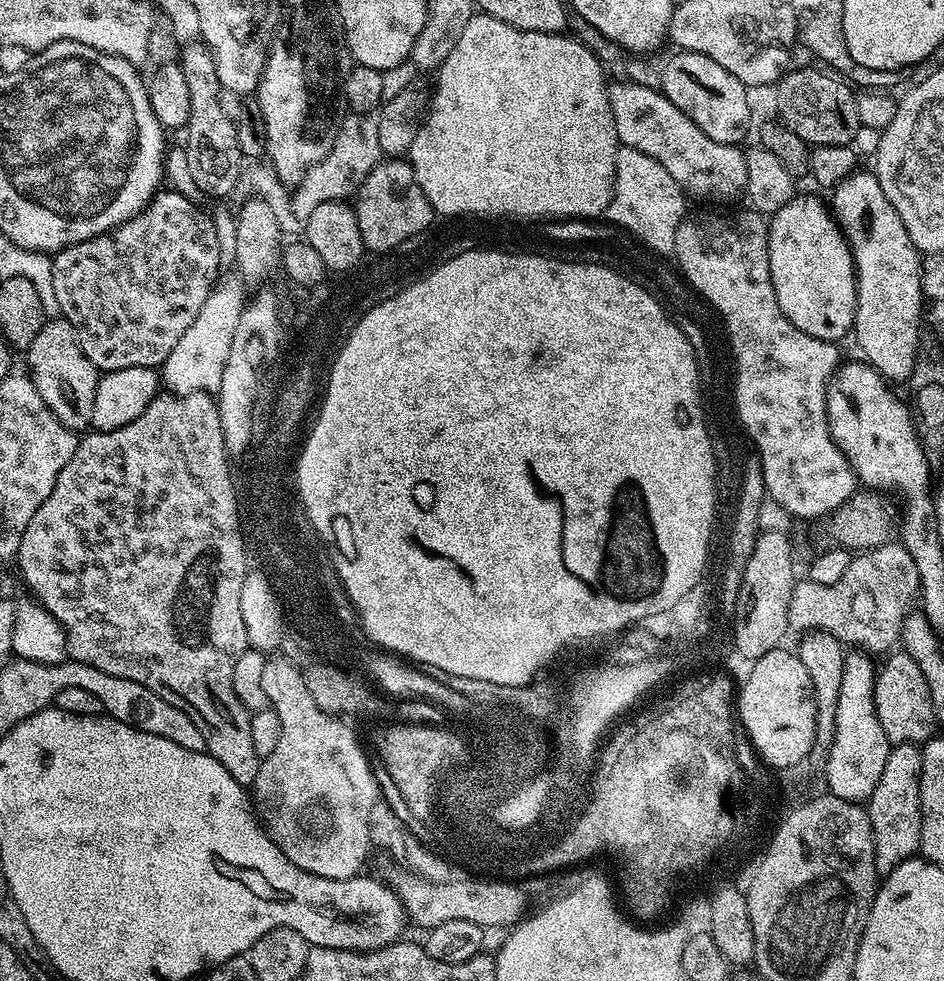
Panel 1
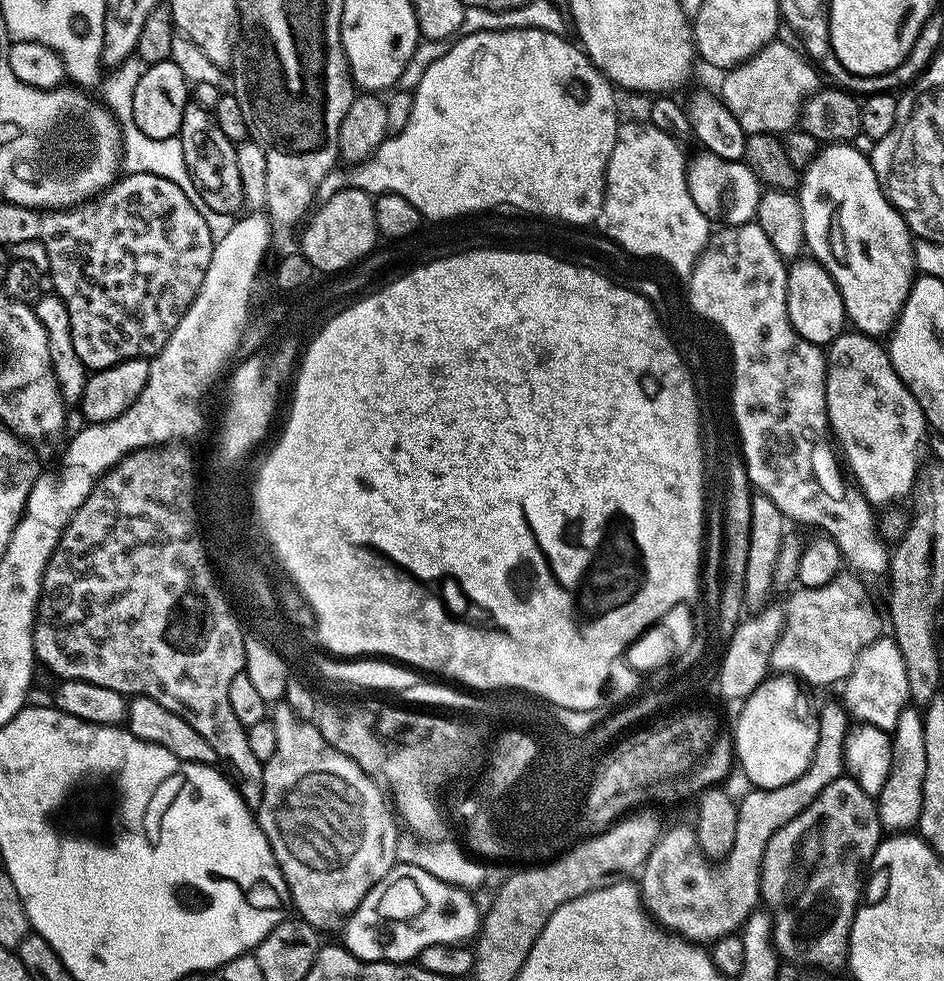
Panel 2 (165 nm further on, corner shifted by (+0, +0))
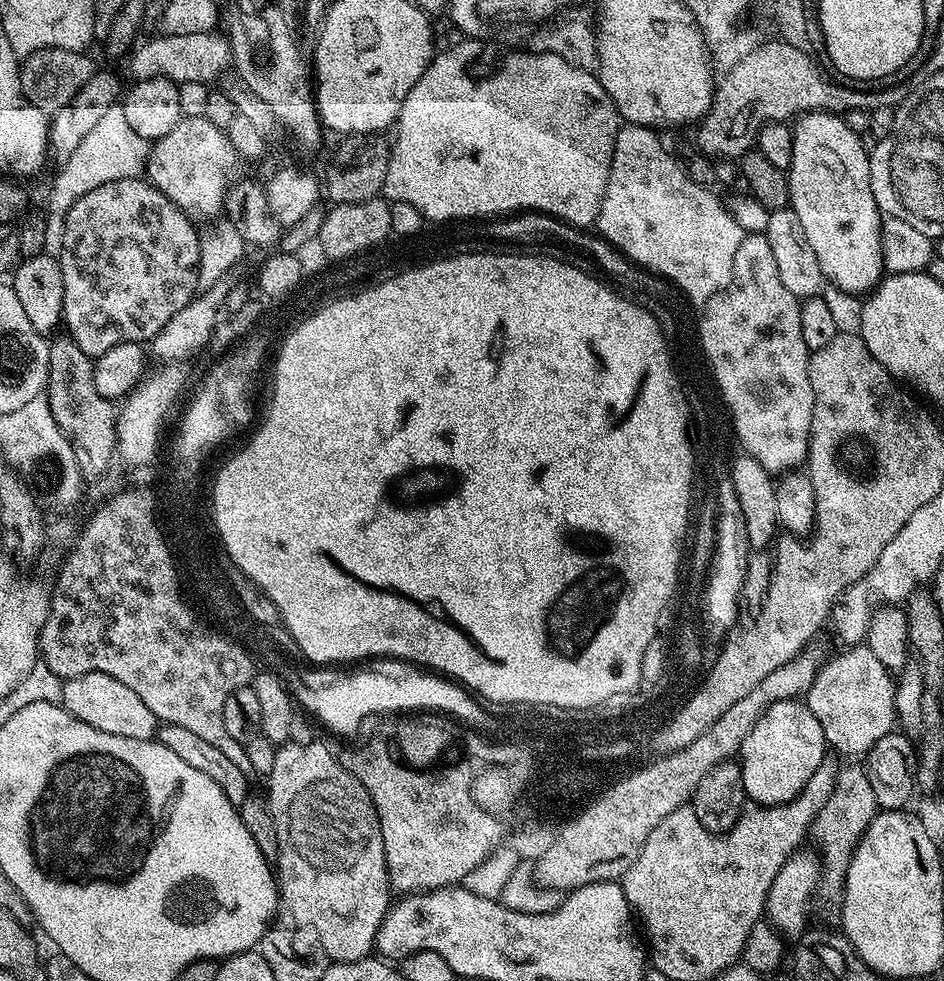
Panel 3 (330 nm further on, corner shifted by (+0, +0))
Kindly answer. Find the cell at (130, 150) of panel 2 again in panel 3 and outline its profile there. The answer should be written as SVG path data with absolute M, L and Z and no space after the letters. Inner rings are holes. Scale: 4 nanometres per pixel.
M115 104L102 114L101 120L82 138L70 158L63 161L48 196L46 214L62 218L60 228L65 228L66 216L74 202L82 198L83 194L96 190L108 182L121 181L122 178L128 177L141 177L147 167L150 152L150 142L139 137L127 125L123 105Z

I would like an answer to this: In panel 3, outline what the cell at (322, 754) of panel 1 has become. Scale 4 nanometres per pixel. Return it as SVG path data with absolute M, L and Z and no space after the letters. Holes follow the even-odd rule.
M315 742L310 745L296 745L286 743L279 745L276 749L274 758L274 770L266 773L268 780L268 792L266 799L268 801L268 813L274 822L274 834L278 834L278 859L275 861L274 868L278 873L278 896L288 907L288 912L304 928L309 928L316 935L316 940L320 943L319 951L323 953L329 961L332 962L354 962L363 960L376 947L376 935L380 929L380 924L384 920L385 913L390 907L388 892L390 885L388 883L388 867L386 866L386 854L384 853L384 843L382 842L382 830L380 829L380 819L376 813L376 807L372 804L370 794L364 788L362 782L358 782L352 777L351 772L343 769L339 759L330 751L329 745L322 742Z

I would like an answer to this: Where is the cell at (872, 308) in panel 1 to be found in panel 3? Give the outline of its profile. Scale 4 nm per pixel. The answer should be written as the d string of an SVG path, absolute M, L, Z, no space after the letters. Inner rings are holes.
M803 113L792 128L794 158L786 175L790 206L802 222L825 281L842 291L867 294L886 269L880 249L882 213L870 190L870 153L862 148L860 135L846 126L843 115Z

